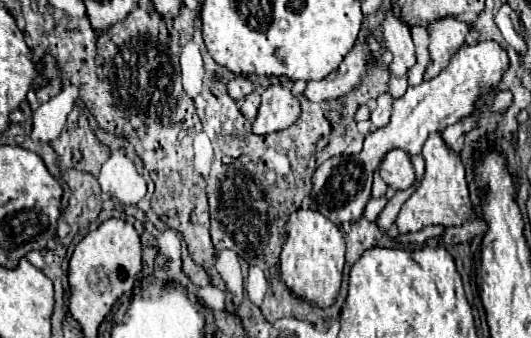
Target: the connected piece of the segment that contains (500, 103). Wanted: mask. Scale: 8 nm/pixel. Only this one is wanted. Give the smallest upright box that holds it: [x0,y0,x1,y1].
[492,92,513,112]

